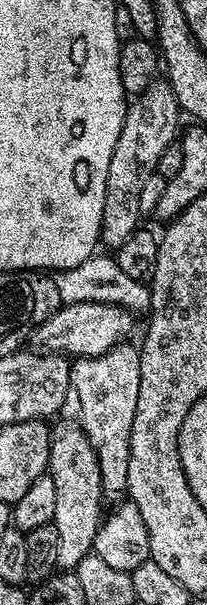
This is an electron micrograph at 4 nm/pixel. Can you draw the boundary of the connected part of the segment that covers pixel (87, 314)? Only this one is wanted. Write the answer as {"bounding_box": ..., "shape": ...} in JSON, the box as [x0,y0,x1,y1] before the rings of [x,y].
{"bounding_box":[34,302,133,359],"shape":[[[70,302],[61,305],[34,331],[34,342],[41,351],[51,352],[69,359],[93,358],[121,345],[132,330],[133,311],[112,302]]]}

